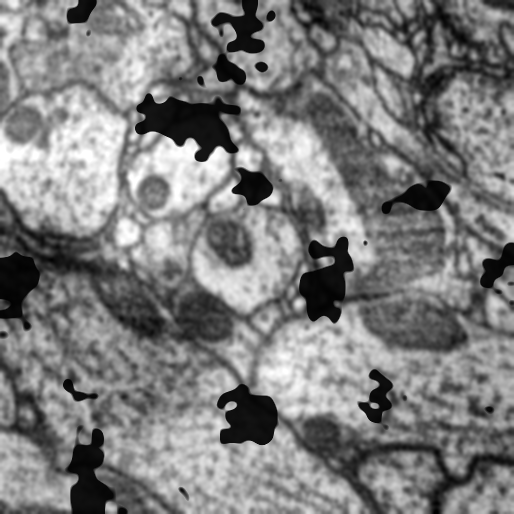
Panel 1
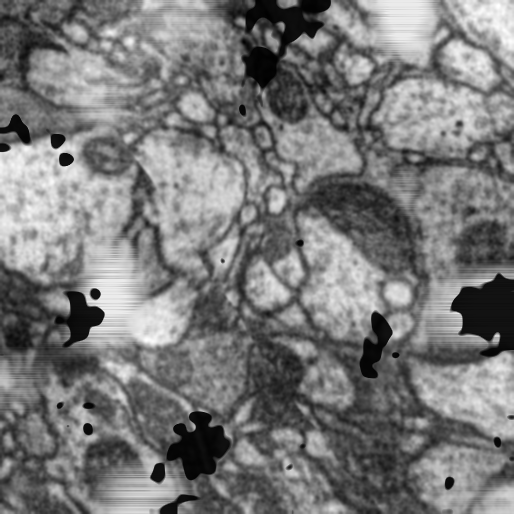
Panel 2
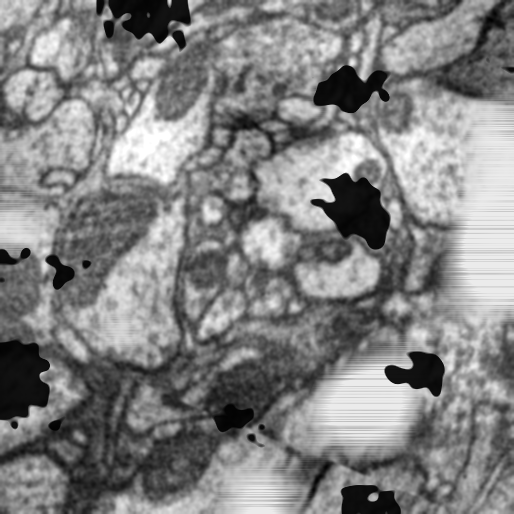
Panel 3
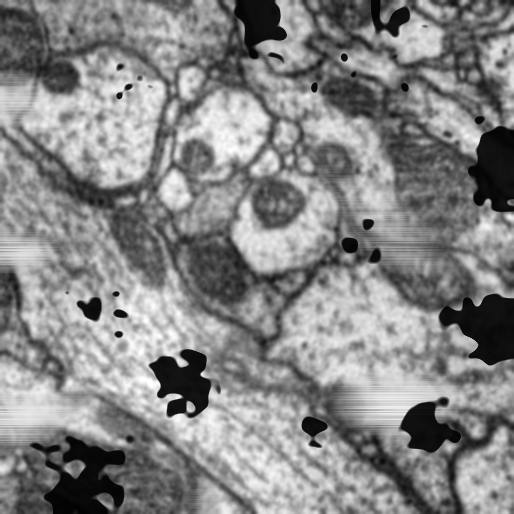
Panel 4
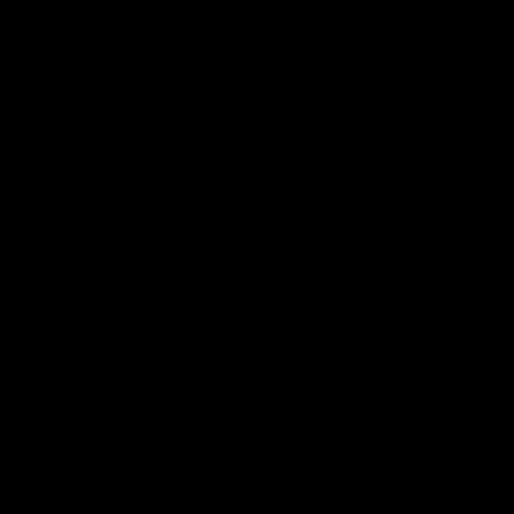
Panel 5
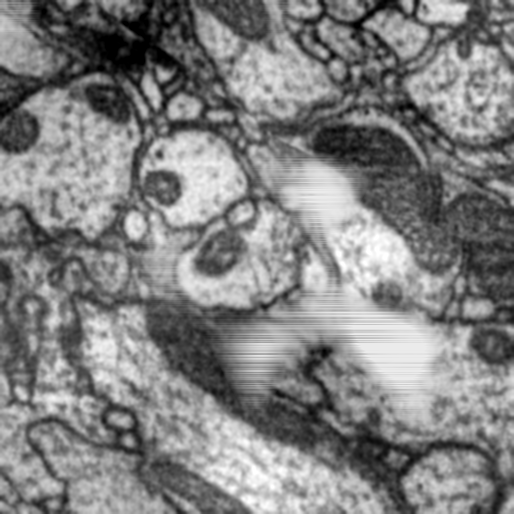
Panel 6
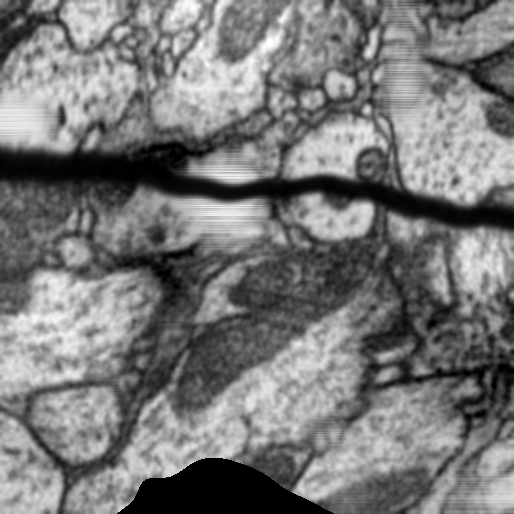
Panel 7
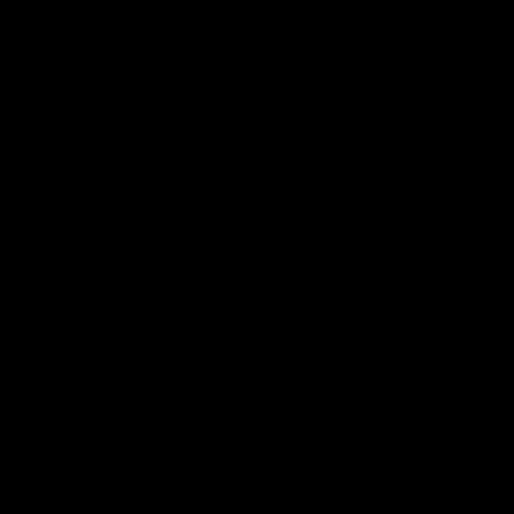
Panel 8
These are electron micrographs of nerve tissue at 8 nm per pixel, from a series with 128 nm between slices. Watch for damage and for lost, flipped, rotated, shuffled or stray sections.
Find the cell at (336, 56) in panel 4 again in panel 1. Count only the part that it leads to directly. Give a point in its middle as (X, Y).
(352, 71)

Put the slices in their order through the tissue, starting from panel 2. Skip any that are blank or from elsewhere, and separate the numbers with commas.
2, 3, 7, 6, 1, 4

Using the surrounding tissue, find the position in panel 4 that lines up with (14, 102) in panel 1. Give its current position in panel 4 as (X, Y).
(45, 62)

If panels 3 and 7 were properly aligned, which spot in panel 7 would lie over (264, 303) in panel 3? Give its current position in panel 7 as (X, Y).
(291, 233)

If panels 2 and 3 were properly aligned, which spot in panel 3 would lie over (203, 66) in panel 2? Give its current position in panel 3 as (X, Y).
(265, 79)

